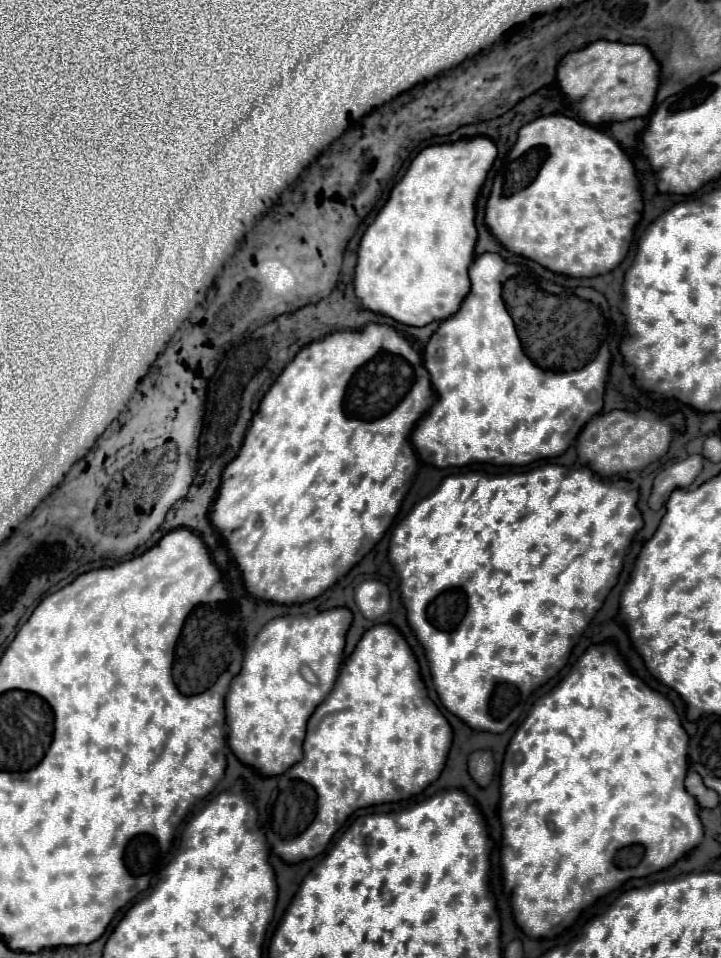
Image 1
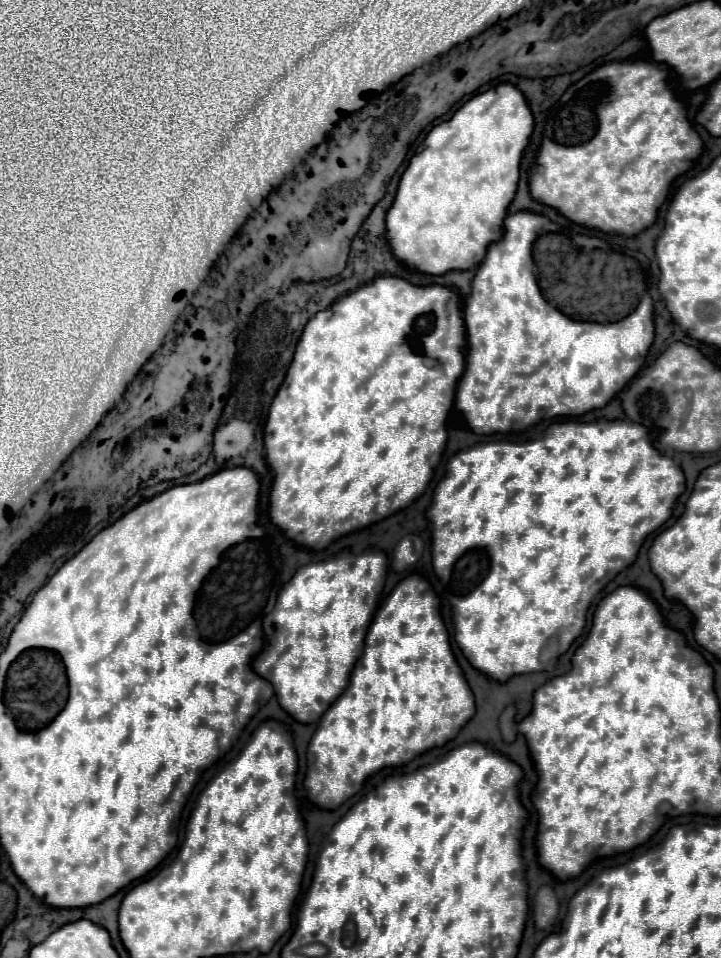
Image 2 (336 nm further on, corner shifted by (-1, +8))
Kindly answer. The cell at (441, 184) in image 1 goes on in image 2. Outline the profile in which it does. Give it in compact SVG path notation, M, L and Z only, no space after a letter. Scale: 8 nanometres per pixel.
M509 83L471 97L449 121L435 125L401 175L395 201L387 211L385 239L393 257L409 269L427 275L445 275L449 271L469 271L477 267L485 257L487 245L503 233L503 217L515 197L519 163L531 131L533 115L527 101L521 91Z

